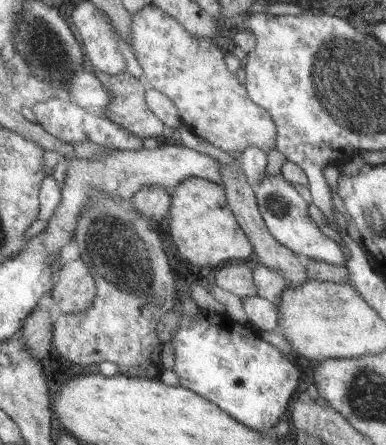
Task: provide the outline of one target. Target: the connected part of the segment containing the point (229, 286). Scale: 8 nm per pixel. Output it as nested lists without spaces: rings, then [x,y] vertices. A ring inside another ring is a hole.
[[[242,261],[236,266],[224,266],[216,272],[215,285],[226,292],[240,297],[257,295],[257,288],[253,281],[253,270]]]

